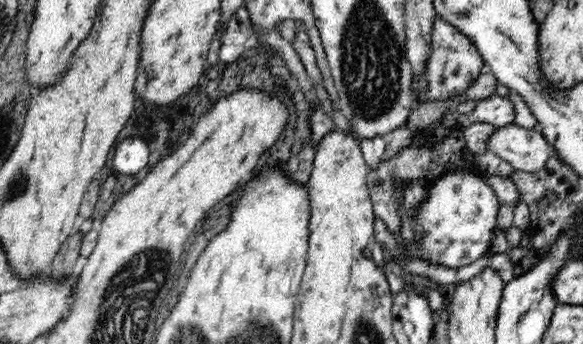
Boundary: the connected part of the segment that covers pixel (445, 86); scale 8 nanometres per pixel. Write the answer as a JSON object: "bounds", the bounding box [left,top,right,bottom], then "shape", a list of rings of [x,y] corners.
{"bounds":[417,16,485,104],"shape":[[[440,16],[434,18],[434,27],[430,32],[430,57],[424,68],[426,89],[417,95],[418,104],[446,101],[464,95],[482,73],[485,61],[476,45],[458,27],[453,27]]]}

